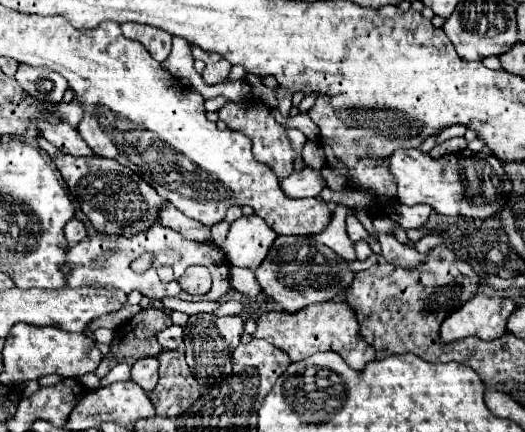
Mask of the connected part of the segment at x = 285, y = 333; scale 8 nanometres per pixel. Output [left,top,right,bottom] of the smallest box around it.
[253,301,375,371]

